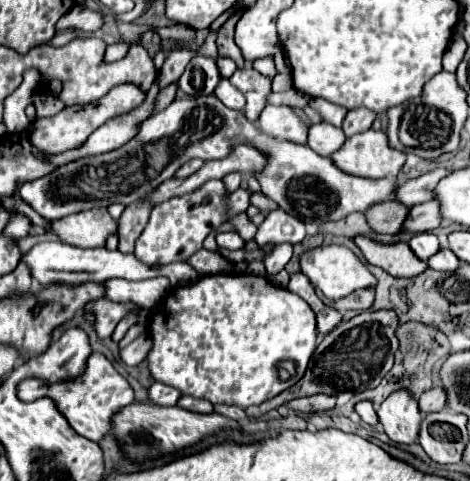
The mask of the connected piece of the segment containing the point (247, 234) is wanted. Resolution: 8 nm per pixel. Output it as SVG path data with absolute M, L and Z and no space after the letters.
M240 214L240 216L232 218L230 222L236 226L236 232L238 232L246 242L254 238L254 234L256 234L256 226L248 220L248 216L246 216L246 214Z

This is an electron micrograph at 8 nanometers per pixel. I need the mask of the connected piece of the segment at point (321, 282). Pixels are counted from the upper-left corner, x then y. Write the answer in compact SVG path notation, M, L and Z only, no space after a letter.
M330 244L330 246L320 246L316 250L308 250L302 254L300 266L304 276L308 276L308 280L312 282L312 286L318 288L330 300L340 300L350 292L356 292L362 288L376 288L376 282L378 282L374 280L372 272L360 262L360 258L346 246Z

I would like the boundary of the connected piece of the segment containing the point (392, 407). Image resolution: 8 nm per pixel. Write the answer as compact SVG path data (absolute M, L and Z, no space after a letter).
M398 390L390 394L378 408L378 418L384 426L384 432L396 444L414 444L418 442L420 430L420 410L418 402L410 396L408 390Z

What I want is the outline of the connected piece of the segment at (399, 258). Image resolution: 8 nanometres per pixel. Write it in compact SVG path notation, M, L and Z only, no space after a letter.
M354 236L354 244L362 250L364 258L374 264L384 268L392 276L402 276L402 278L412 278L424 272L428 266L414 256L410 246L406 242L396 242L396 244L382 244L374 242L368 236Z

